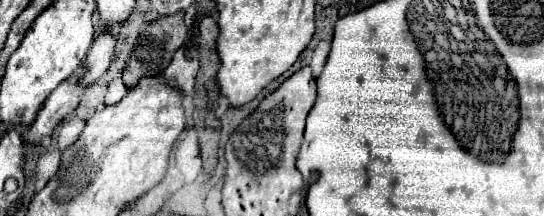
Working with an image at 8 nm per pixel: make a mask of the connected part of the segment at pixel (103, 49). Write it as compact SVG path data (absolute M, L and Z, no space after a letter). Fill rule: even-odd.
M100 33L94 35L94 43L88 51L88 57L84 59L86 65L86 75L82 79L82 89L88 89L98 77L102 77L112 61L114 55L114 45L116 45L116 37L112 33Z

